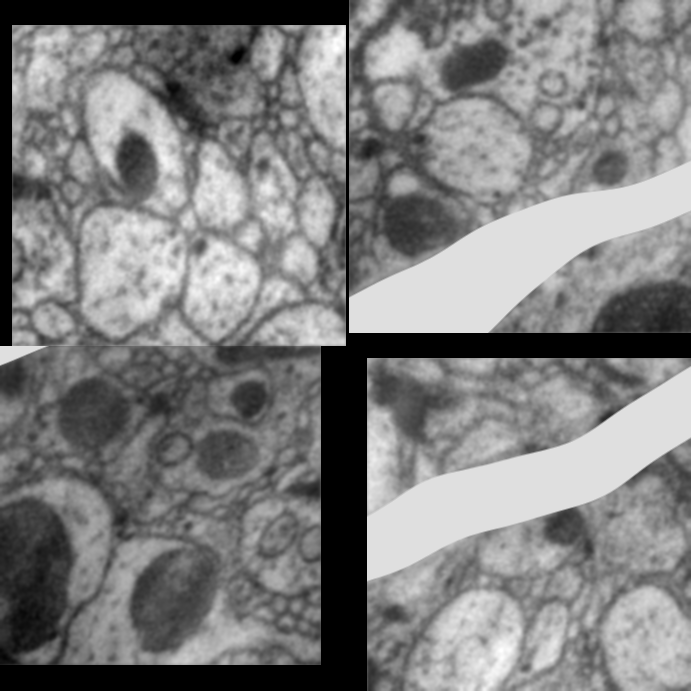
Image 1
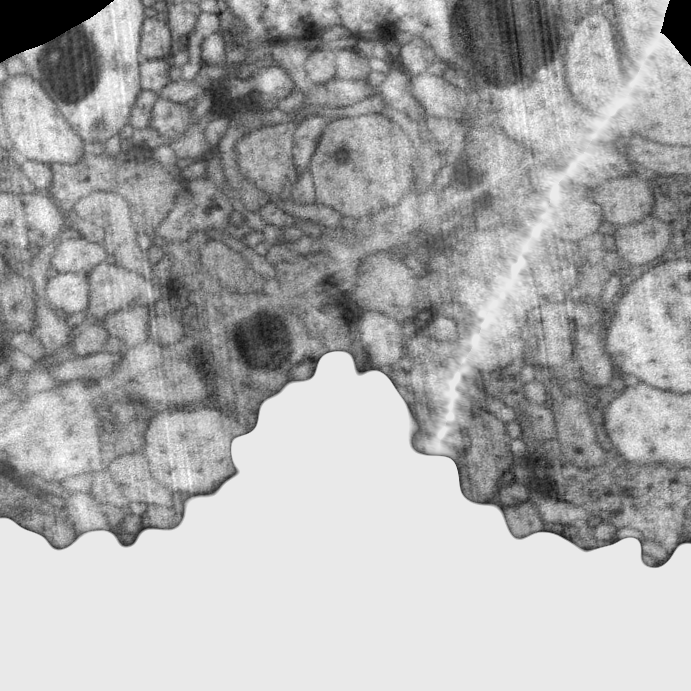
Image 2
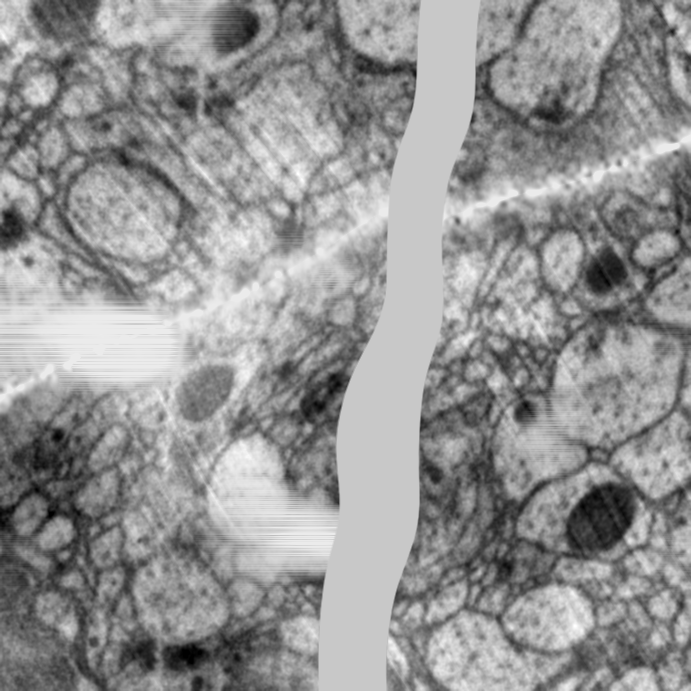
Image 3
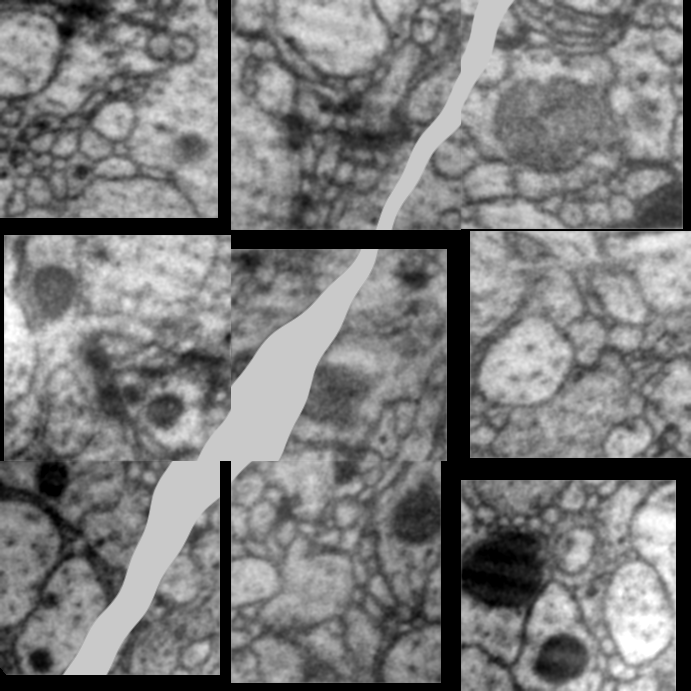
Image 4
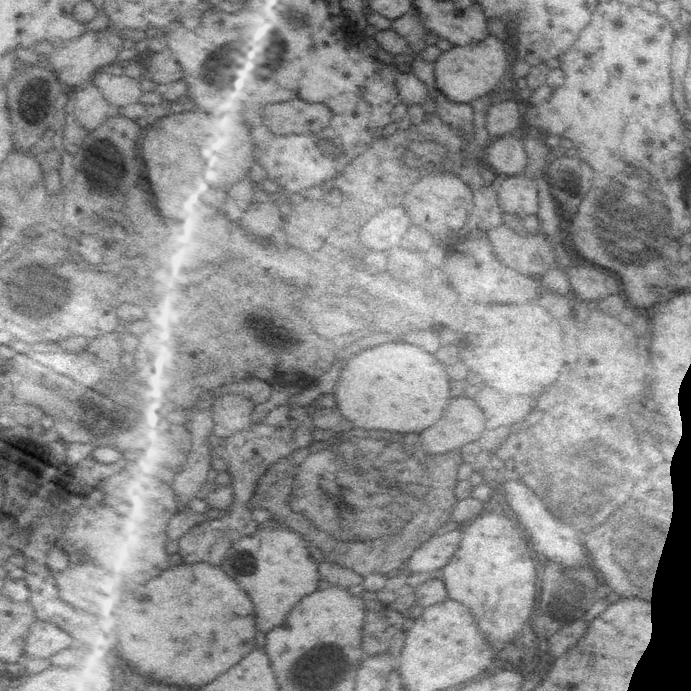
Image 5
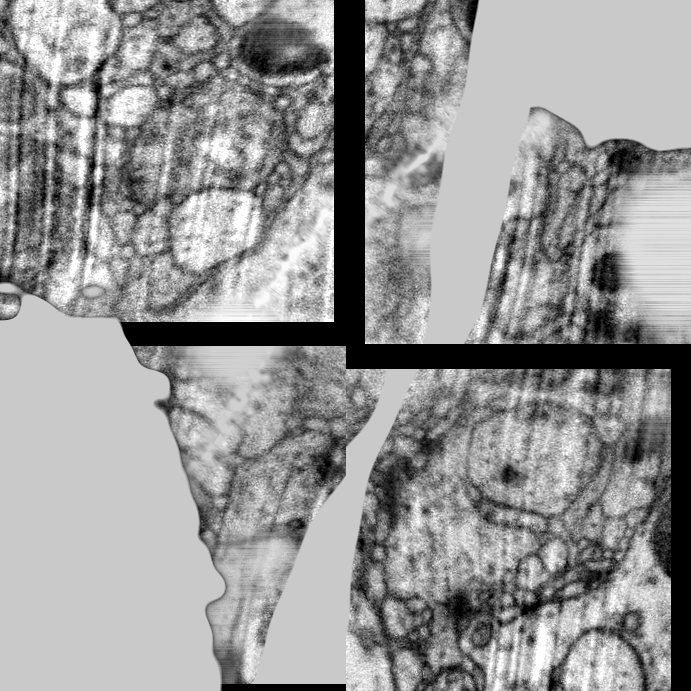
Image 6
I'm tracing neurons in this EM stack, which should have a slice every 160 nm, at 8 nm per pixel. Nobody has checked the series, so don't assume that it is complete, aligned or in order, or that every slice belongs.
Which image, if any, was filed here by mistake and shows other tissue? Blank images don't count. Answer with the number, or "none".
none

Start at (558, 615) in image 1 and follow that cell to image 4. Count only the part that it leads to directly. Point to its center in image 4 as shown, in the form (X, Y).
(588, 333)

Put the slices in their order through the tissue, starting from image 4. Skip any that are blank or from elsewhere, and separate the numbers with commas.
4, 6, 2, 3, 5, 1

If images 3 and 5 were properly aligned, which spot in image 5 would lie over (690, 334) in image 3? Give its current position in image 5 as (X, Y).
(115, 689)

